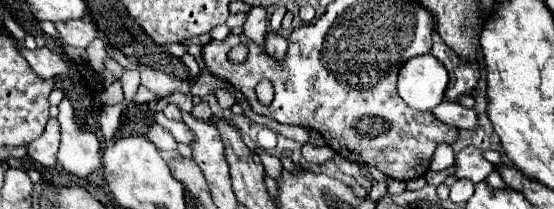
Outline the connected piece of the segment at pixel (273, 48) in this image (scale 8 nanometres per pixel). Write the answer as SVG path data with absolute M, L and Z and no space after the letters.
M272 30L266 32L266 52L274 58L282 58L286 56L286 48L288 48L288 42L282 34L276 34Z

